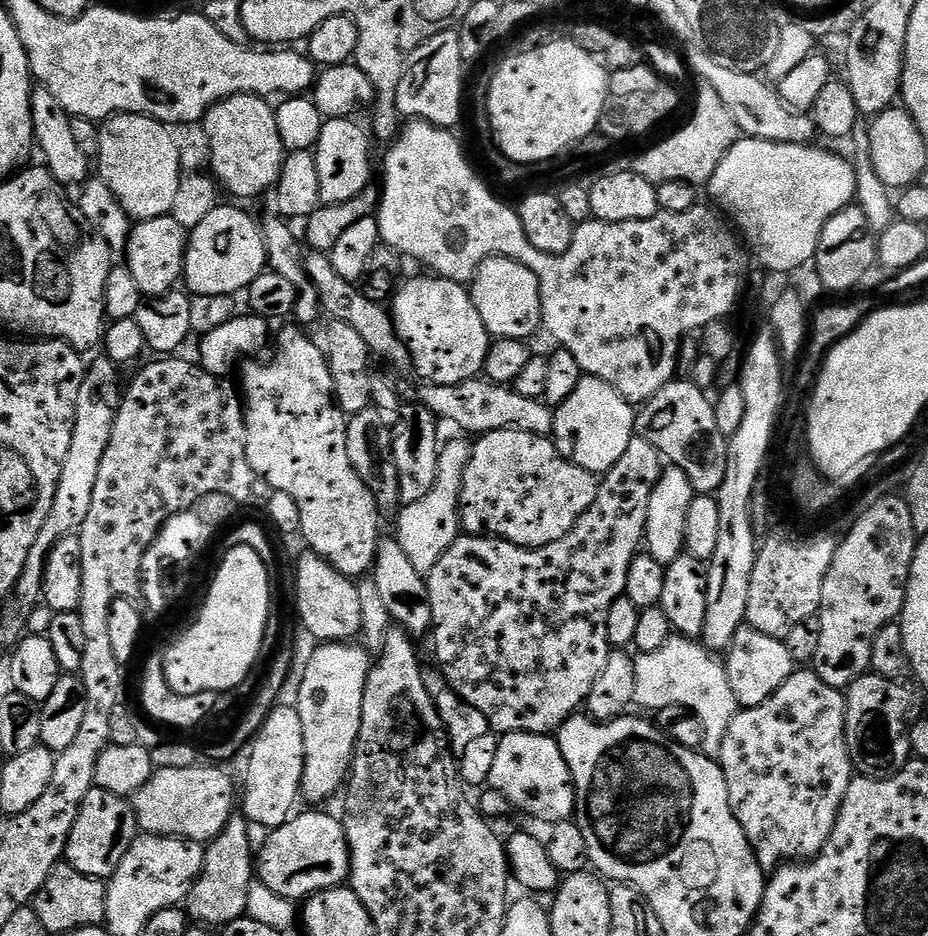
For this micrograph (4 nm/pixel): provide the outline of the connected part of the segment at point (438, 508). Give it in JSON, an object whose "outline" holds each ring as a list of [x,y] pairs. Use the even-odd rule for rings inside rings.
{"outline":[[[452,440],[443,445],[438,458],[438,478],[434,478],[434,486],[430,494],[422,498],[422,502],[403,505],[395,517],[396,541],[406,550],[414,570],[427,574],[434,570],[438,558],[450,550],[450,546],[461,535],[460,527],[460,491],[462,478],[466,474],[466,466],[472,457],[472,444],[464,440]]]}

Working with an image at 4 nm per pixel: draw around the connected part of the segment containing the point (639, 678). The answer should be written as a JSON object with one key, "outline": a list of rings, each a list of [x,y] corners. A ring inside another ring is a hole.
{"outline":[[[672,634],[658,650],[641,652],[635,657],[635,707],[685,708],[683,711],[695,716],[702,726],[704,755],[719,757],[722,738],[726,738],[726,730],[738,711],[734,690],[730,690],[730,678],[724,666],[725,661],[709,652],[699,639]]]}

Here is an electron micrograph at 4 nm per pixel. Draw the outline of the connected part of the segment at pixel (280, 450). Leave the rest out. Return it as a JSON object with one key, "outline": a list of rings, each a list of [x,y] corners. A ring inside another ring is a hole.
{"outline":[[[291,327],[282,329],[277,340],[275,337],[274,348],[276,344],[280,353],[269,364],[248,362],[239,369],[238,388],[242,393],[250,466],[263,483],[265,480],[269,484],[272,492],[281,491],[294,498],[301,514],[299,535],[304,536],[311,551],[316,552],[344,576],[367,577],[376,562],[376,551],[382,535],[382,513],[374,502],[374,494],[370,494],[362,478],[358,478],[358,470],[354,470],[350,462],[350,454],[346,450],[349,417],[336,400],[328,357],[323,347],[317,341],[315,344],[304,333],[307,331]]]}

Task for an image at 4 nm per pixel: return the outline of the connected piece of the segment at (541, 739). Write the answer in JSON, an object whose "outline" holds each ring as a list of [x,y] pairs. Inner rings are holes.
{"outline":[[[506,732],[499,737],[497,754],[494,756],[493,770],[489,774],[487,787],[502,790],[512,803],[513,809],[525,812],[545,826],[551,826],[563,820],[573,819],[576,810],[576,788],[572,785],[572,775],[566,766],[566,758],[562,758],[559,739],[551,735],[526,734],[525,732]]]}

